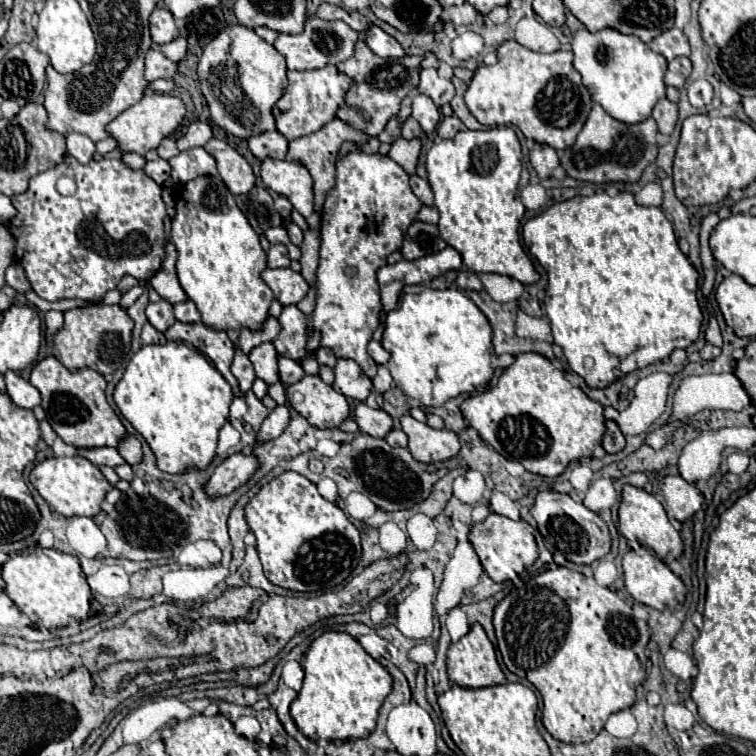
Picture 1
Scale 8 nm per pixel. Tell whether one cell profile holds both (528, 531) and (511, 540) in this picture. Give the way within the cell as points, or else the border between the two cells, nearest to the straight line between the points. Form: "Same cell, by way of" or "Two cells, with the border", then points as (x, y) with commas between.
Same cell, by way of (519, 534)

